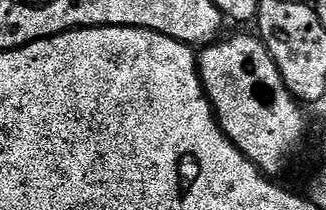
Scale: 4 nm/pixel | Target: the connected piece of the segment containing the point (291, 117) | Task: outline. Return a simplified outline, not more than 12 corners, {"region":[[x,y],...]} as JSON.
{"region":[[260,36],[199,53],[201,86],[231,143],[266,175],[305,133]]}

